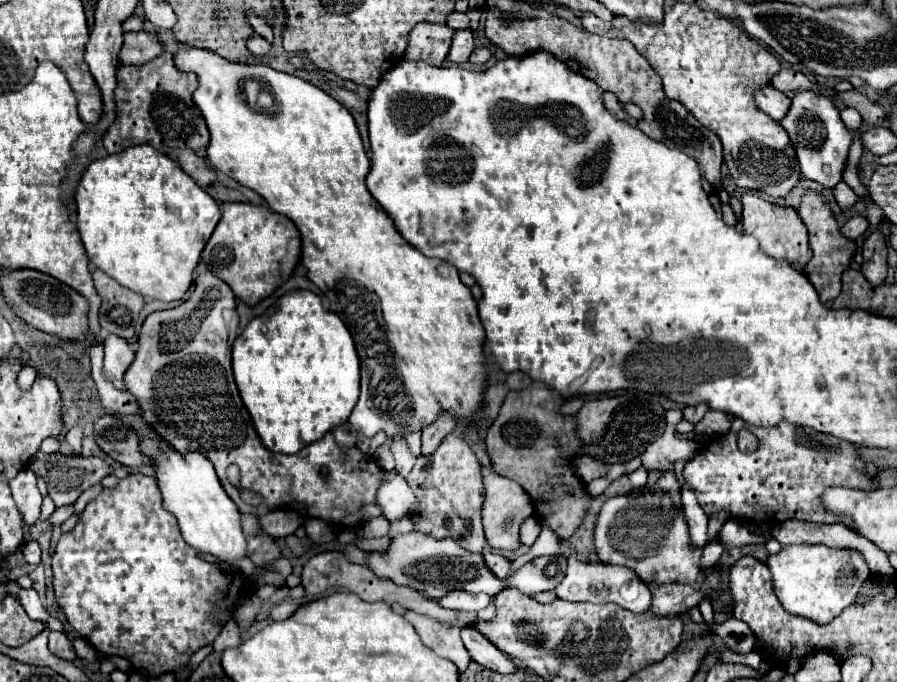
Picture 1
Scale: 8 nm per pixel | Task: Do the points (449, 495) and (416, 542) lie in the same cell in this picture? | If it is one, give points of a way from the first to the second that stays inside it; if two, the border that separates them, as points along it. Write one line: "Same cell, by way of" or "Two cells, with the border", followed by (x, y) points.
Two cells, with the border (416, 531), (430, 534), (438, 539), (452, 538), (466, 551), (482, 554)

